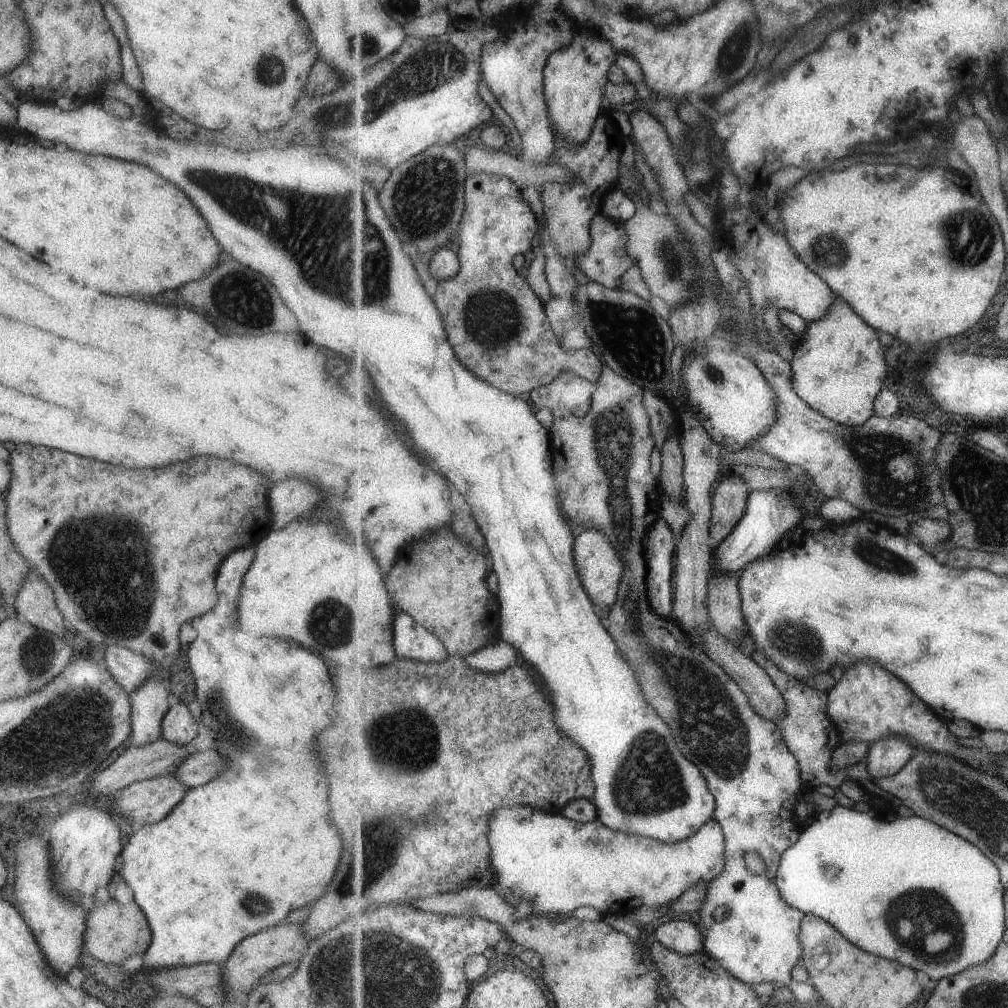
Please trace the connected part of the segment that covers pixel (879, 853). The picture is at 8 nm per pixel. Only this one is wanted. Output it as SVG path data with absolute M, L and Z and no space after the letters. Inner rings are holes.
M837 806L833 810L823 810L815 814L813 824L801 834L801 840L785 851L779 872L777 873L777 886L781 890L783 900L787 900L789 906L803 911L805 914L815 914L832 924L849 942L861 946L863 950L869 950L877 956L885 956L891 960L897 960L905 966L913 966L922 971L928 978L941 980L948 976L967 970L972 966L979 966L987 962L1000 947L1007 932L1007 909L1005 902L1006 888L1002 883L1000 868L981 850L965 838L949 832L947 828L941 828L935 822L929 822L925 818L913 816L913 818L895 818L887 814L859 814L855 810L849 810L845 806Z

